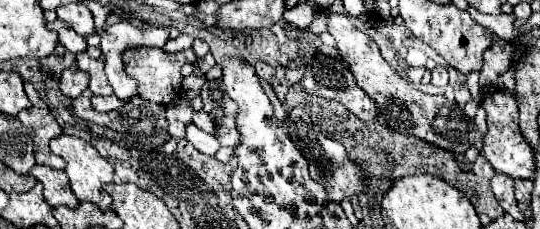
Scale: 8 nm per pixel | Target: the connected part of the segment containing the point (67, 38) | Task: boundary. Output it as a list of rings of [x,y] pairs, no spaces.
[[[57,19],[55,23],[49,23],[49,27],[59,33],[59,41],[61,41],[71,53],[83,53],[83,51],[87,49],[85,39],[83,39],[81,35],[77,35],[71,27],[67,27],[63,21]]]

